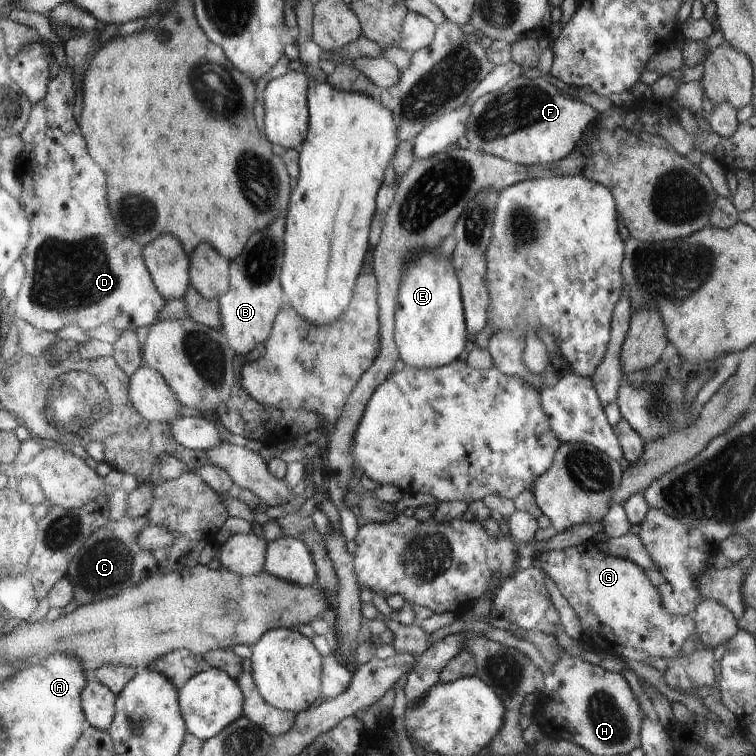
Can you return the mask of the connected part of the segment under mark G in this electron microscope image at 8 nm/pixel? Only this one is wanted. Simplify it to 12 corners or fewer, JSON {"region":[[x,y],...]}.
{"region":[[592,541],[537,557],[602,655],[676,657],[698,638],[634,561]]}

